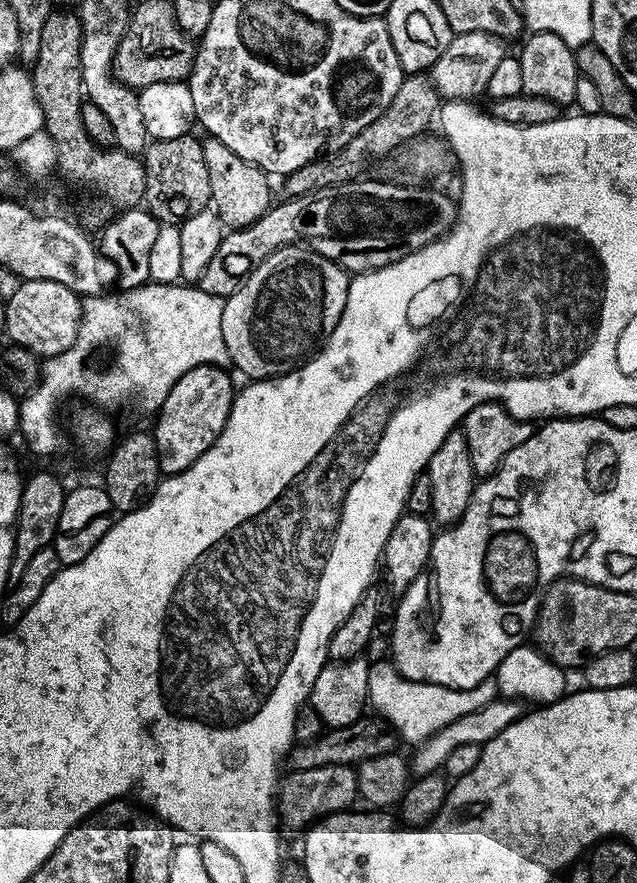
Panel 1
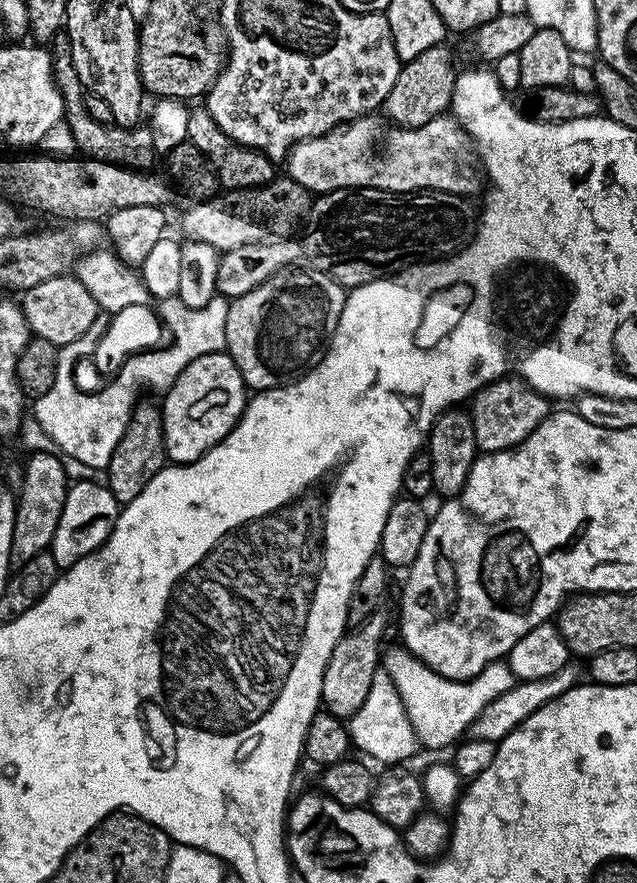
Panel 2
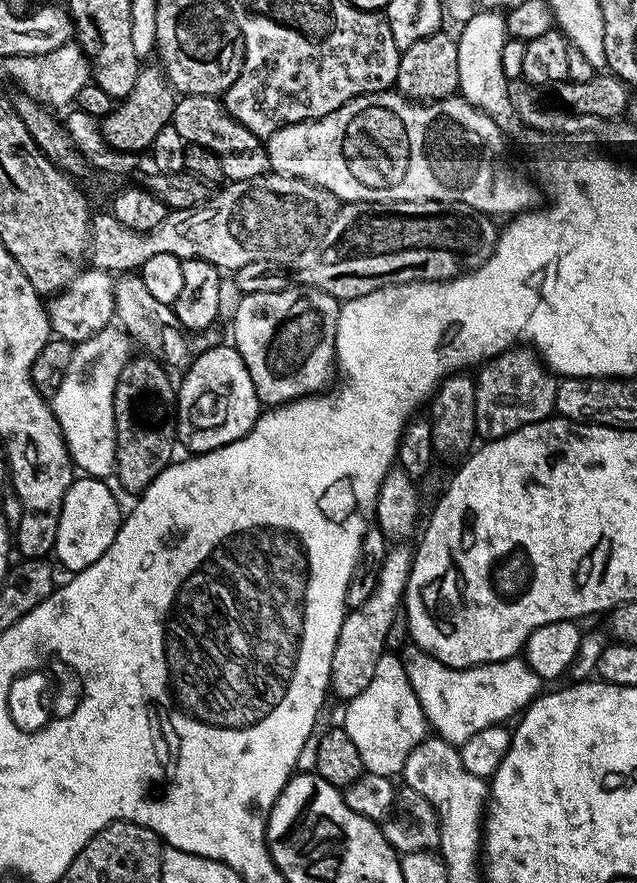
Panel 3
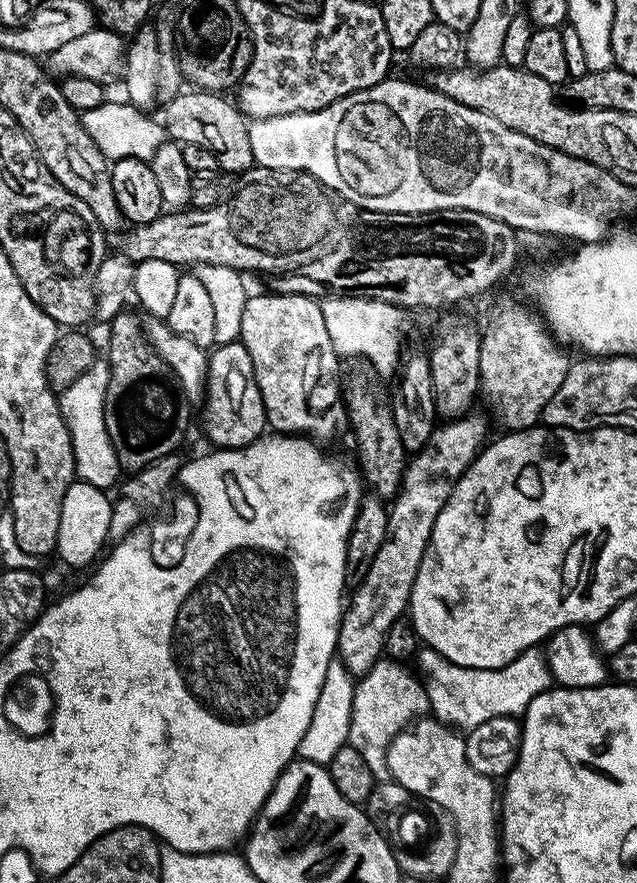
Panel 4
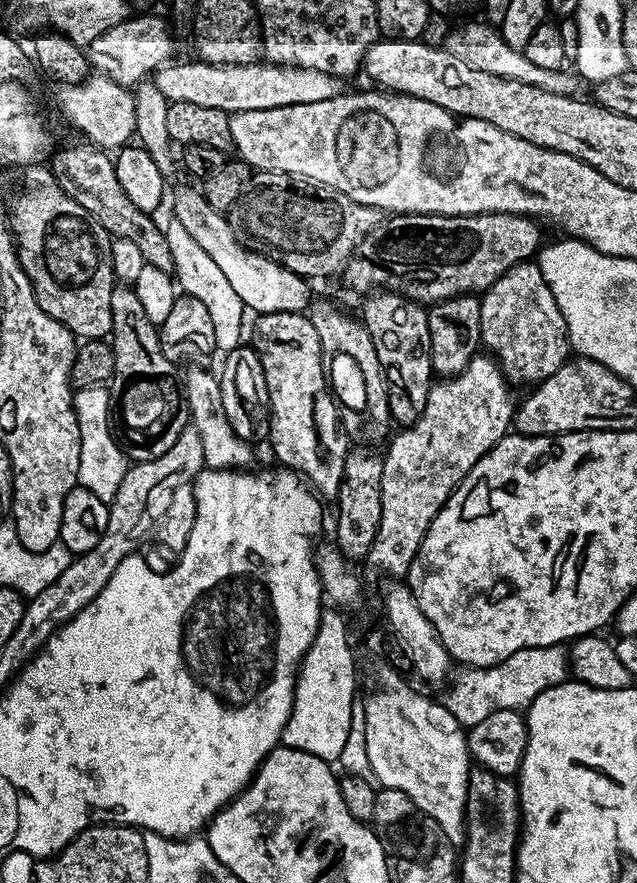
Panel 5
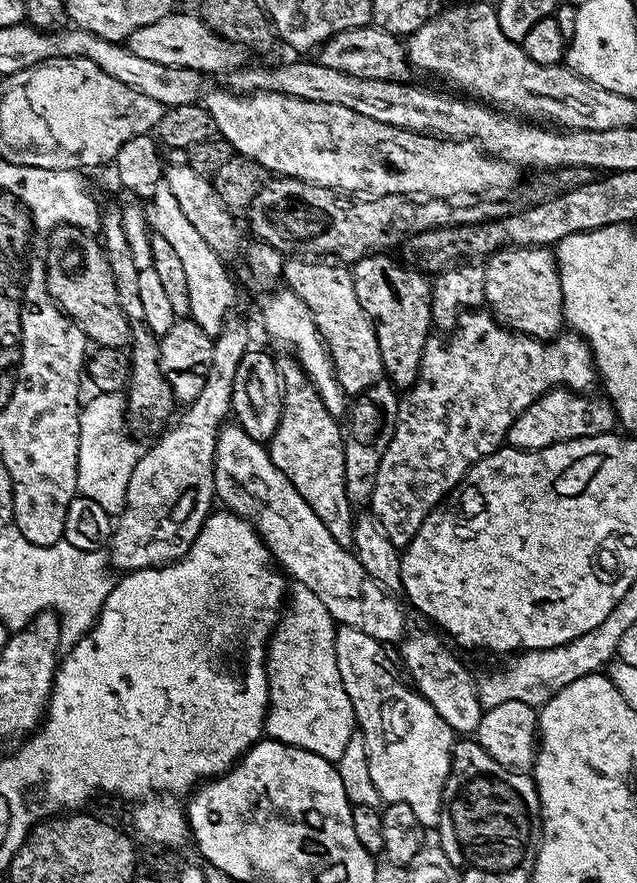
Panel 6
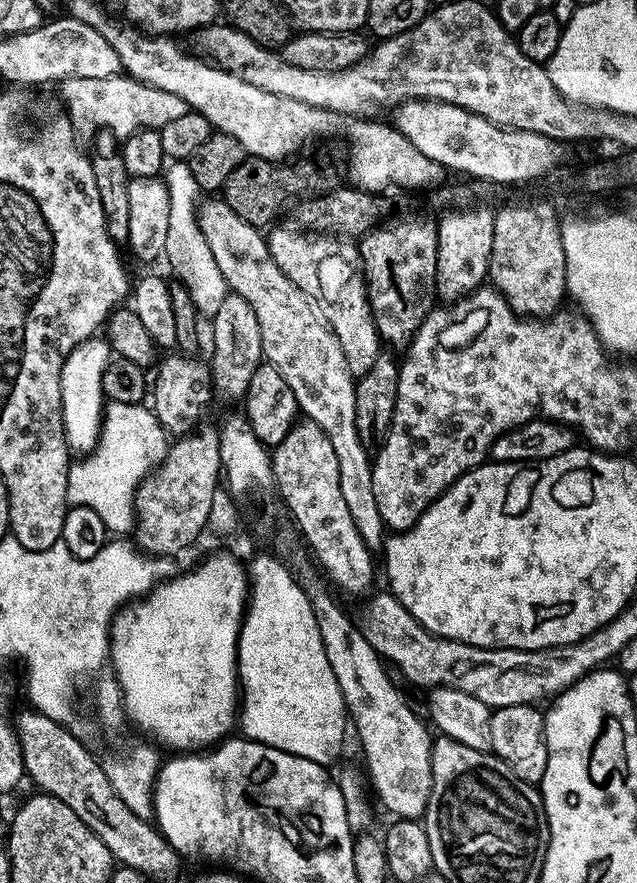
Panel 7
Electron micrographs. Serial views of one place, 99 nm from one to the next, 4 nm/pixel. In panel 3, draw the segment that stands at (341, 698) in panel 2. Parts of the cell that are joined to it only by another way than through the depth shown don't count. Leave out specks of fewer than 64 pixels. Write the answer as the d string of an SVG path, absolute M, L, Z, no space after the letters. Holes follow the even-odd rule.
M408 546L389 547L386 558L380 564L378 586L374 586L374 594L370 594L370 598L366 598L362 606L351 609L342 622L338 642L334 646L330 685L331 691L341 696L341 701L347 702L362 693L374 675L375 663L386 652L384 643L387 642L388 631L396 620L396 611L401 611L404 591L412 569L413 549L404 547Z

